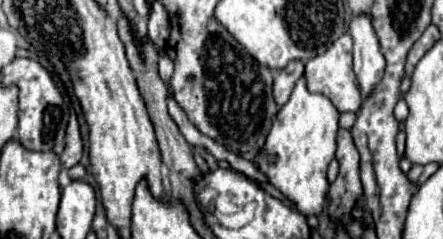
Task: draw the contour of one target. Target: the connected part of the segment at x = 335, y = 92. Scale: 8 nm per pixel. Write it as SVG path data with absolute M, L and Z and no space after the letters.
M345 33L325 53L321 53L315 59L307 61L307 65L305 65L307 89L311 93L321 93L321 95L329 97L339 113L345 113L345 111L355 113L359 109L359 105L361 105L361 89L357 85L357 77L355 77L355 71L353 71L351 45L353 45L351 37Z

